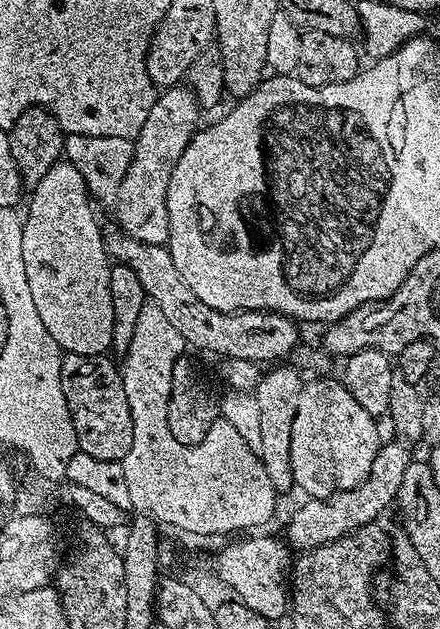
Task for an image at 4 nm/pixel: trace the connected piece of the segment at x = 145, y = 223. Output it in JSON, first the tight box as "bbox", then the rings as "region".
{"bbox":[113,87,200,244],"region":[[[190,87],[165,88],[156,95],[149,110],[149,118],[145,118],[145,126],[141,126],[139,135],[133,141],[133,162],[125,174],[125,182],[121,182],[121,190],[113,205],[120,230],[125,235],[132,236],[132,241],[140,244],[167,243],[169,178],[173,178],[173,166],[177,166],[177,158],[181,158],[185,146],[189,146],[200,127],[199,115],[199,99]]]}

